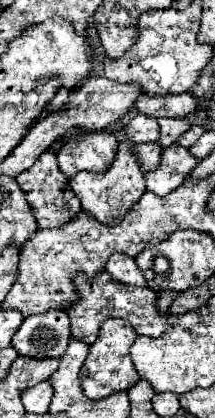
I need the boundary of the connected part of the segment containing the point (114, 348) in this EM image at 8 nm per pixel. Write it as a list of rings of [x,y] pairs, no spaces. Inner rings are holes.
[[[123,319],[103,321],[103,325],[99,329],[99,337],[91,345],[89,355],[81,367],[81,387],[83,387],[85,395],[89,395],[91,399],[99,399],[103,395],[111,395],[121,389],[127,391],[139,381],[139,375],[133,369],[133,361],[129,357],[129,347],[133,345],[135,337],[137,335],[127,321],[123,321]]]

